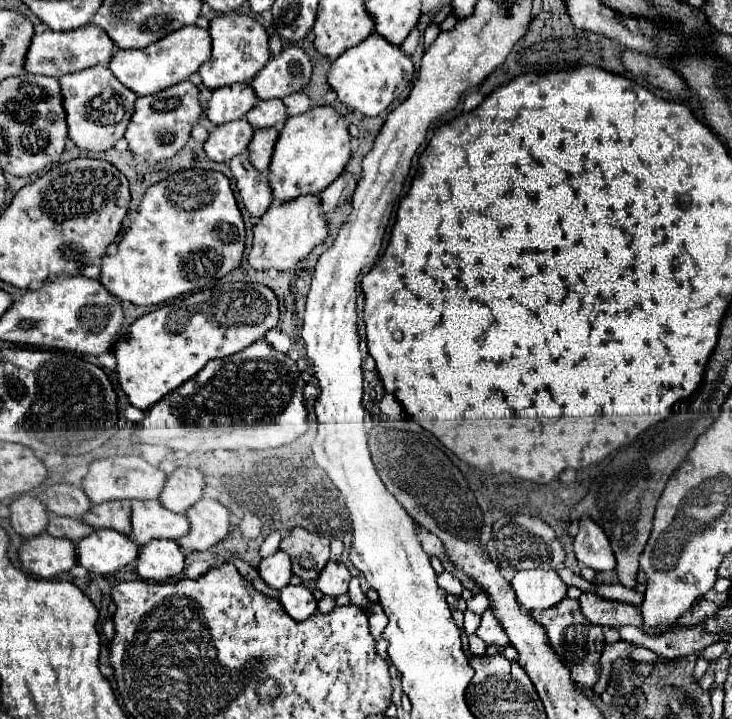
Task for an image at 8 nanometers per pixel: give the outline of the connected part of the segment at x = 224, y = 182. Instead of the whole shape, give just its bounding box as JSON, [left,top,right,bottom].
[98,170,244,306]

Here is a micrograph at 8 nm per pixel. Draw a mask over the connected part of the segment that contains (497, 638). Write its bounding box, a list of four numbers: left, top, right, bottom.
[476,610,508,646]

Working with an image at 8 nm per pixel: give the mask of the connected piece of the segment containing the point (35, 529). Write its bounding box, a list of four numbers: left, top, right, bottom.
[10,494,48,538]

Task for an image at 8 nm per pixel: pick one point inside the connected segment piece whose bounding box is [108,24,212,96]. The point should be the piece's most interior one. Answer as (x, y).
(165, 63)

